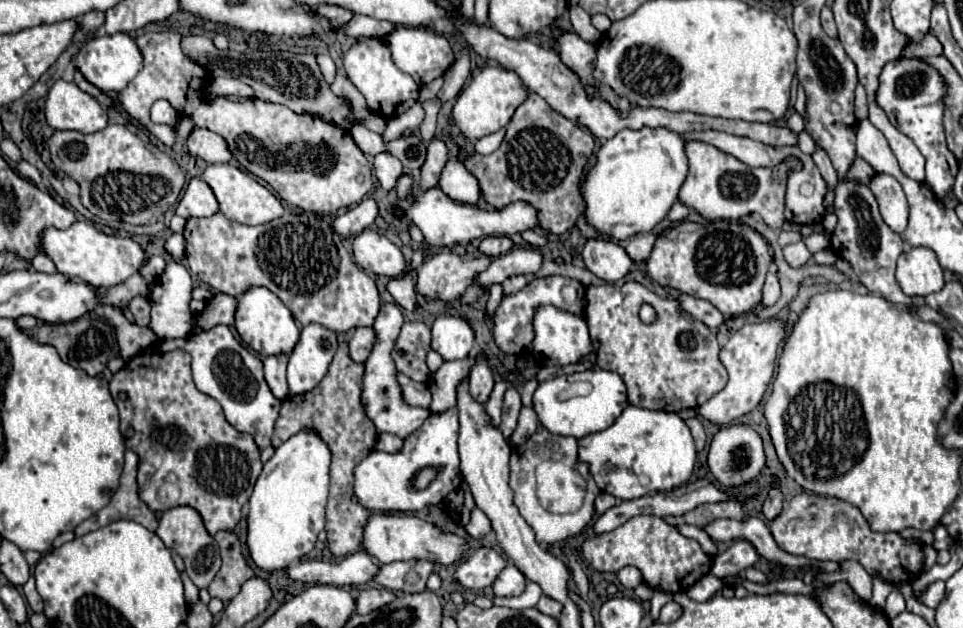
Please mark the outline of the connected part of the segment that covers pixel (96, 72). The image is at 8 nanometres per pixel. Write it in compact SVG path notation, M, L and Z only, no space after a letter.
M115 33L115 35L103 35L89 39L79 53L73 57L75 69L97 89L101 91L121 91L141 69L141 53L135 45L135 39L131 39L127 33Z

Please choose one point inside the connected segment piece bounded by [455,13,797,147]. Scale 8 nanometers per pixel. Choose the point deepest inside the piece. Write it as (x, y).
(541, 69)

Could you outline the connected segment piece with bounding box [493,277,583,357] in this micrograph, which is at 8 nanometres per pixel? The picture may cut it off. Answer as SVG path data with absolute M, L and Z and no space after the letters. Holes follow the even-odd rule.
M547 277L547 279L531 281L525 289L521 289L519 293L515 293L511 297L503 297L503 301L501 301L501 305L499 305L499 309L493 317L493 337L495 337L495 343L501 347L503 353L511 353L511 355L517 355L517 357L527 357L531 353L531 341L533 341L531 317L533 317L533 313L539 305L555 305L555 307L565 309L569 313L583 315L583 285L579 281L565 279L565 277ZM567 285L573 285L579 291L579 301L577 303L567 303L563 299L561 291Z

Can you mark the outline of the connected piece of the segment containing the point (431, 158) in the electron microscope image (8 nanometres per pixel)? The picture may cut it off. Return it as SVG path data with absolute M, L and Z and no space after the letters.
M433 139L427 147L427 161L421 167L421 179L419 179L419 187L423 191L429 191L433 187L437 187L439 183L439 175L443 171L447 163L447 147L443 145L441 139Z

